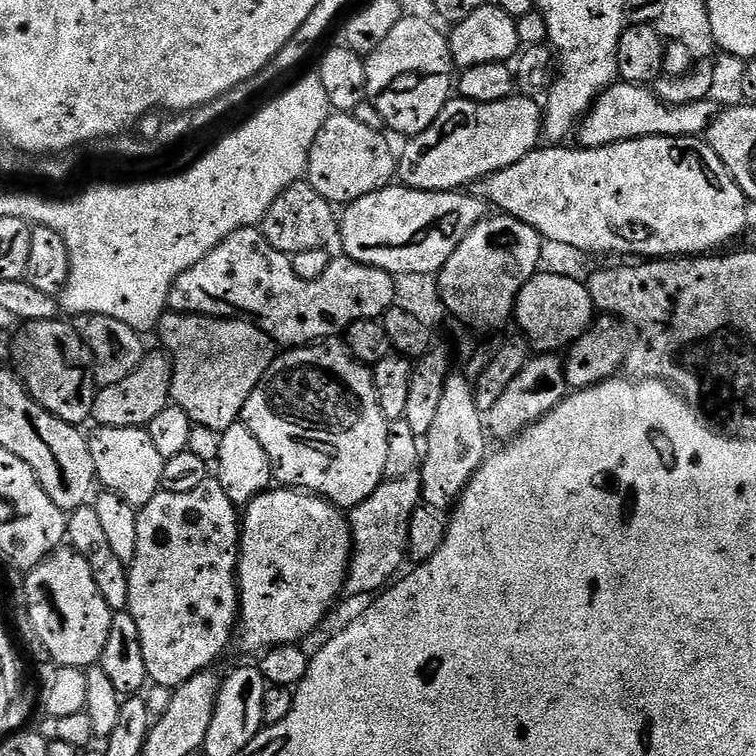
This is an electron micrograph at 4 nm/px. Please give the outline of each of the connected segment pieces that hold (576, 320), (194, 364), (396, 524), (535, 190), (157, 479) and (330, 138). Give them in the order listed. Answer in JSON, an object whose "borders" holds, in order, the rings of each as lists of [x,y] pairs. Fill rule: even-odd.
{"borders":[[[[541,271],[539,274],[532,276],[530,282],[526,282],[526,286],[522,286],[522,290],[516,295],[514,320],[515,323],[520,323],[520,328],[524,331],[521,332],[523,339],[527,340],[537,353],[559,353],[572,345],[587,328],[592,327],[594,323],[594,315],[592,316],[594,305],[592,296],[588,293],[587,283],[580,281],[579,284],[572,276],[559,276],[556,272],[543,272]]],[[[165,311],[160,319],[158,333],[165,344],[172,362],[172,400],[186,414],[193,424],[210,426],[210,430],[224,432],[231,424],[241,419],[250,394],[266,374],[274,359],[274,342],[261,328],[247,320],[225,320],[215,316],[196,316],[193,312]]],[[[413,474],[400,480],[385,479],[370,498],[351,509],[352,561],[348,563],[348,578],[344,582],[347,595],[371,597],[397,579],[399,568],[408,560],[410,518],[414,518],[414,510],[420,503],[422,486],[419,475]]],[[[651,136],[641,140],[627,140],[601,148],[564,148],[568,146],[540,146],[535,152],[526,154],[526,158],[519,160],[514,166],[506,166],[506,170],[491,172],[483,180],[471,185],[471,195],[480,197],[485,204],[498,209],[503,215],[513,216],[516,220],[526,222],[545,241],[556,244],[565,244],[568,248],[577,248],[580,252],[613,252],[616,256],[628,256],[624,258],[692,258],[697,254],[712,254],[723,244],[736,240],[744,232],[748,224],[748,207],[750,201],[744,195],[744,191],[738,186],[738,182],[730,174],[730,170],[714,154],[714,150],[708,145],[707,139],[699,136]]],[[[147,427],[142,428],[102,428],[88,436],[90,454],[94,458],[96,479],[101,489],[118,494],[137,510],[144,508],[161,491],[164,459],[158,454],[154,441],[150,439]]],[[[347,112],[329,115],[322,130],[318,130],[318,138],[314,138],[306,182],[334,206],[353,204],[366,194],[389,187],[398,176],[398,152],[386,137],[384,132],[362,126]]]]}

